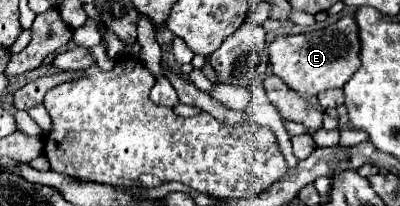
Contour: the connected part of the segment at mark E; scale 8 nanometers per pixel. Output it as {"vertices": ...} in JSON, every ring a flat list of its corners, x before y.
{"vertices":[[344,16,336,24,322,28,320,32,308,34,286,34,276,36,268,44,270,67,274,75,282,78,288,88,296,90,300,96,318,96,330,88,342,88,350,76,360,68,358,60,360,40,354,16]]}

